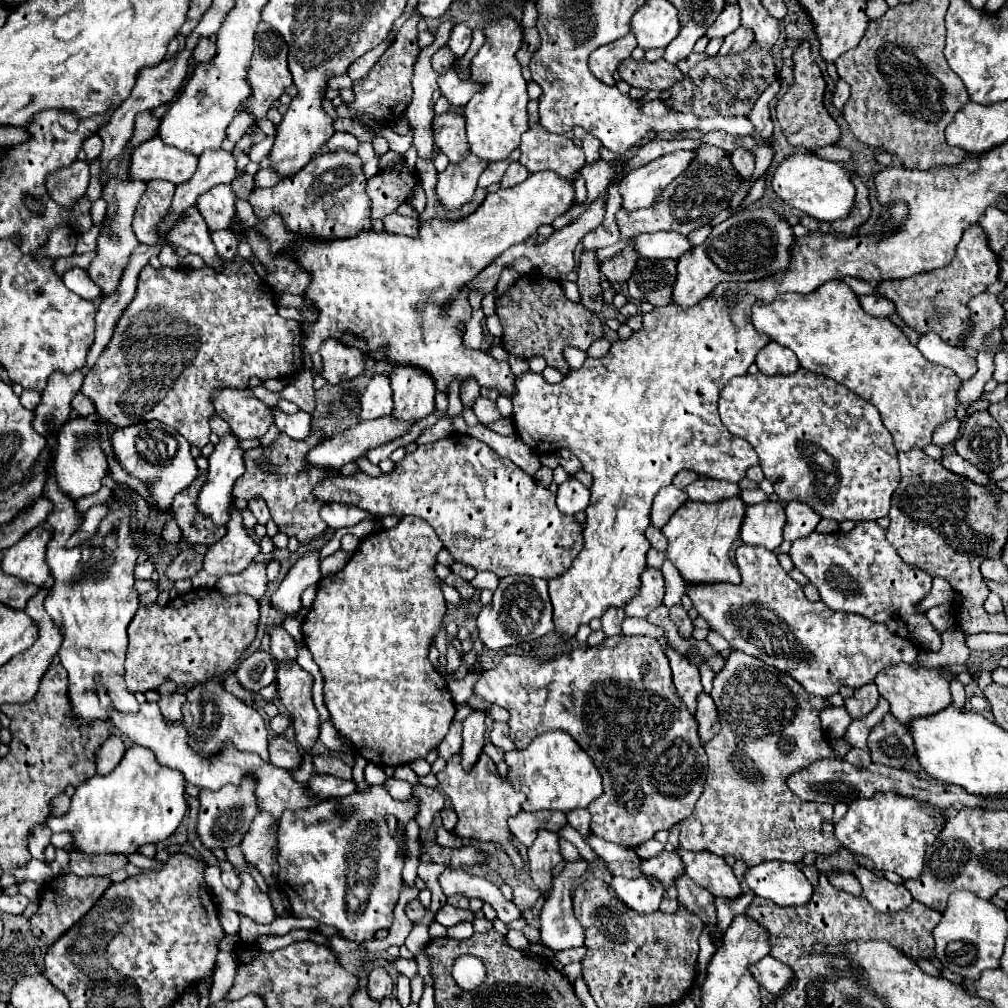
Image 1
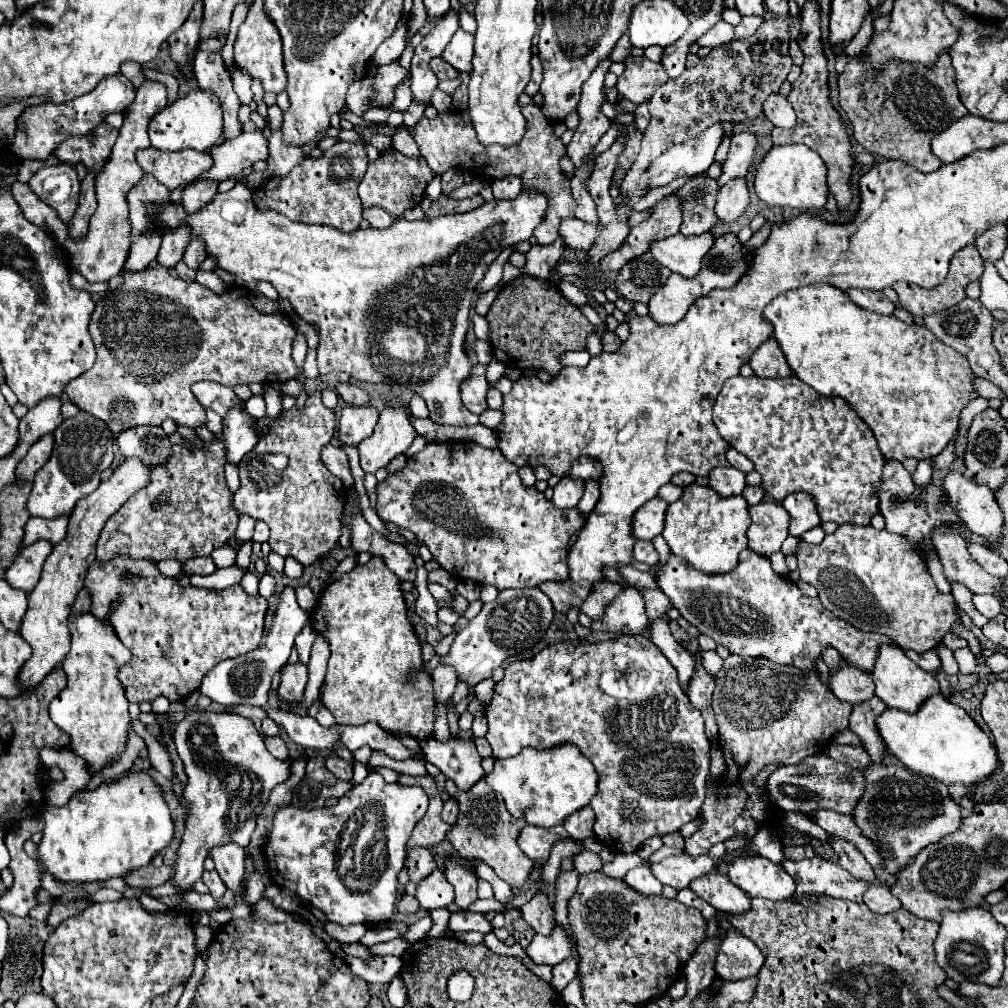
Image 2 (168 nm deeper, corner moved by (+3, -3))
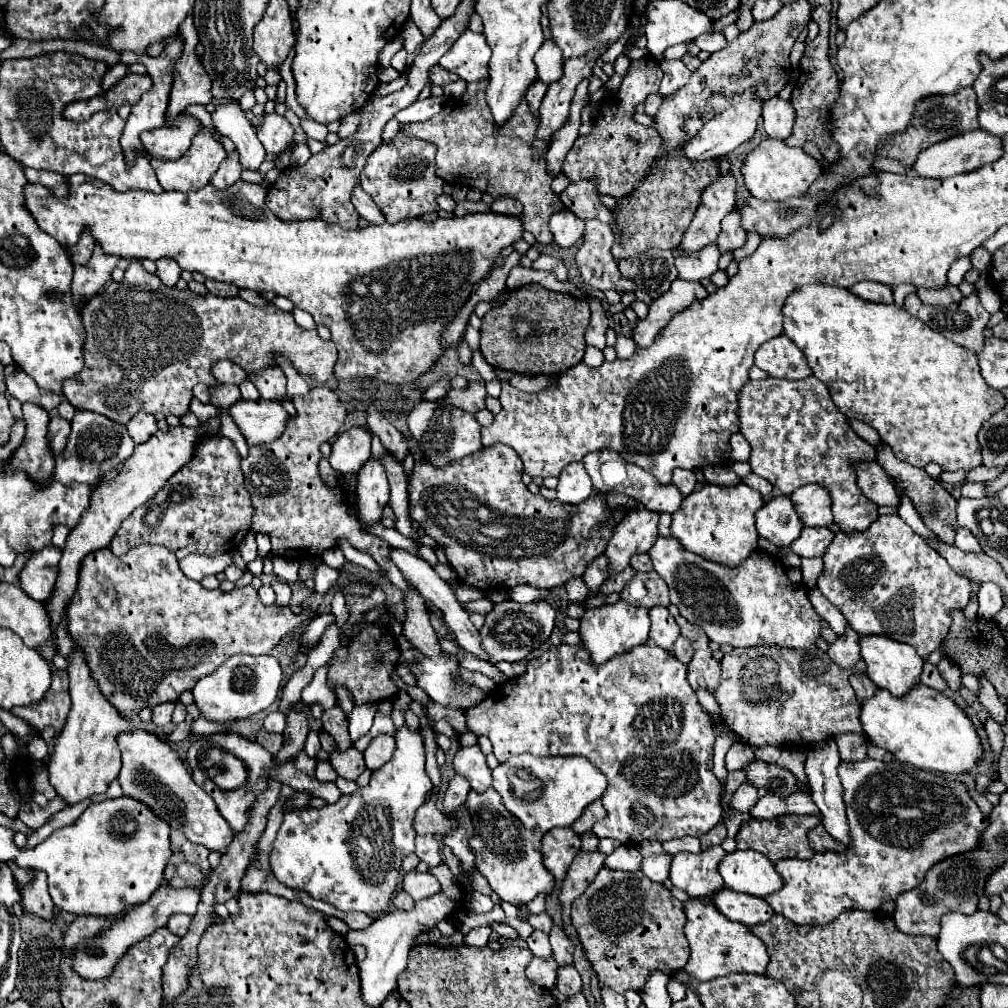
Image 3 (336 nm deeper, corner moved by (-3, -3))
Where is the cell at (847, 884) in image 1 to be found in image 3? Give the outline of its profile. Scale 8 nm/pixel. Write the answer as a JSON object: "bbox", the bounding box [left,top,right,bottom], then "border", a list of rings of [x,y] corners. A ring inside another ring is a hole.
{"bbox":[763,758,989,926],"border":[[[865,758],[861,762],[843,762],[839,766],[839,778],[843,784],[851,844],[843,852],[827,850],[809,860],[787,858],[775,862],[775,870],[781,874],[783,888],[771,896],[763,896],[763,900],[777,914],[793,920],[799,926],[825,926],[845,910],[877,912],[887,900],[895,900],[901,892],[919,886],[925,878],[925,872],[939,860],[977,848],[981,832],[989,824],[989,818],[979,810],[967,788],[943,774],[925,772],[897,760],[887,764],[883,760]]]}

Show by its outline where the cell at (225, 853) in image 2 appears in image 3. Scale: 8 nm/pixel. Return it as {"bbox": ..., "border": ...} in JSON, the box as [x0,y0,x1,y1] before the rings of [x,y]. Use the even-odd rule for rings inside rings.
{"bbox":[117,728,235,850],"border":[[[131,728],[131,732],[121,732],[119,750],[123,766],[117,780],[121,784],[123,796],[147,804],[147,808],[151,808],[171,828],[179,828],[187,840],[203,844],[209,850],[227,850],[235,832],[219,814],[213,798],[193,782],[183,758],[167,742],[149,730]]]}

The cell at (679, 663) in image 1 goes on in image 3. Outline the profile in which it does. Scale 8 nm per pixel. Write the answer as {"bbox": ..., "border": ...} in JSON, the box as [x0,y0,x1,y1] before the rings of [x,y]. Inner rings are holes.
{"bbox":[649,606,679,650],"border":[[[653,606],[649,608],[649,618],[651,618],[651,632],[649,638],[665,648],[671,650],[673,642],[679,638],[679,626],[675,622],[675,618],[667,612],[665,606]]]}

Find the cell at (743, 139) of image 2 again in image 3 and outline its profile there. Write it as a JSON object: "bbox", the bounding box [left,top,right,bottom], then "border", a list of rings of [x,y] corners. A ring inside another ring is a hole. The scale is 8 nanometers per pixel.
{"bbox":[679,174,735,254],"border":[[[733,174],[719,176],[701,194],[701,204],[679,244],[679,252],[693,254],[705,248],[707,244],[715,244],[721,232],[721,220],[733,208],[735,208],[735,178]]]}

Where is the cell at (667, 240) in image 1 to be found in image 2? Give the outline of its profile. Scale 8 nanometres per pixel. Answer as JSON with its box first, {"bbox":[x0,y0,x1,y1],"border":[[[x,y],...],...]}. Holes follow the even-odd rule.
{"bbox":[649,232,713,276],"border":[[[705,232],[701,236],[669,236],[665,240],[657,240],[649,246],[653,258],[667,266],[671,272],[679,272],[681,276],[695,276],[701,270],[701,260],[713,246],[713,234]]]}

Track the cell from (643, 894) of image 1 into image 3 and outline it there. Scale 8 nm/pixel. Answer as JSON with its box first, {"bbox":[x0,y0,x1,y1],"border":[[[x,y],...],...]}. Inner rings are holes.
{"bbox":[641,854,671,882],"border":[[[659,854],[659,856],[649,856],[643,858],[641,870],[653,880],[653,882],[665,882],[669,878],[669,864],[671,864],[671,854]]]}

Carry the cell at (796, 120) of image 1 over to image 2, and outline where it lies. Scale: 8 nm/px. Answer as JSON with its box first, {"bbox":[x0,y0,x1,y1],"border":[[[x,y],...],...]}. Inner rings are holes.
{"bbox":[771,2,853,208],"border":[[[807,2],[803,16],[801,16],[801,32],[797,36],[797,44],[803,50],[805,62],[801,66],[801,76],[793,82],[793,90],[787,96],[793,110],[797,112],[797,124],[791,130],[773,130],[771,138],[775,146],[787,146],[787,144],[805,144],[813,152],[817,152],[823,162],[827,164],[827,184],[829,192],[835,196],[839,208],[847,208],[853,200],[851,196],[851,170],[853,170],[853,158],[851,158],[851,144],[845,130],[845,124],[837,110],[829,102],[829,86],[827,86],[827,62],[823,56],[821,46],[821,28],[819,28],[819,8],[817,2]]]}

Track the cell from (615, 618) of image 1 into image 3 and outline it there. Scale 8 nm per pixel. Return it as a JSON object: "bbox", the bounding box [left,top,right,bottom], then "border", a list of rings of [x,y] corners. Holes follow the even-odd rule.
{"bbox":[583,554,607,592],"border":[[[605,554],[597,556],[591,564],[587,564],[583,580],[585,580],[585,584],[589,586],[591,592],[599,590],[599,586],[607,580],[607,558],[605,558]]]}

